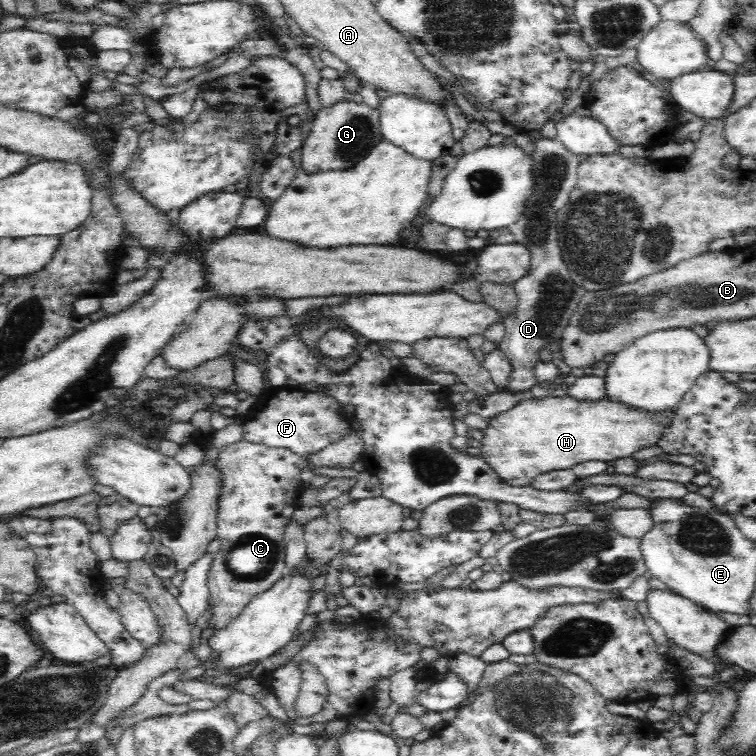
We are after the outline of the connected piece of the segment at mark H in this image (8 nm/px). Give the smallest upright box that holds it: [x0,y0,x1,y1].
[480,395,674,486]

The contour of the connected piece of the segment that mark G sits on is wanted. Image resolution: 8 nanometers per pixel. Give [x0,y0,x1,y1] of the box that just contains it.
[301,99,381,174]

